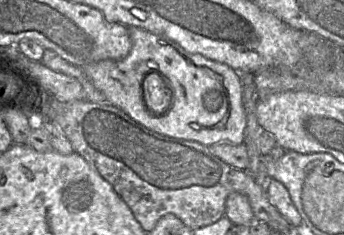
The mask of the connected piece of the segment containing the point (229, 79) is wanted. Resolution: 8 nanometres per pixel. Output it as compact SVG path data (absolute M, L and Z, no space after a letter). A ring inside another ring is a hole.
M128 27L130 38L132 41L132 47L128 55L120 60L113 60L113 59L105 59L98 62L87 64L81 68L83 68L83 71L85 74L90 78L90 80L93 82L95 87L97 87L107 98L107 100L117 107L119 107L121 110L123 110L125 113L127 113L132 119L139 122L140 124L144 125L145 127L158 132L160 134L172 137L172 138L179 138L183 140L190 140L190 141L196 141L199 142L205 146L211 146L213 144L217 143L231 143L233 145L242 144L244 142L245 137L245 127L246 127L246 115L245 110L243 108L242 104L242 74L238 71L232 69L226 64L208 59L204 57L201 54L197 53L189 53L185 49L183 49L178 43L174 42L173 40L167 38L163 35L157 35L154 33L151 33L149 31L146 31L144 29L138 28L138 27ZM156 73L158 74L165 83L169 86L169 88L172 90L172 101L169 109L165 113L152 113L148 110L148 105L146 104L146 101L144 99L144 90L143 90L143 82L146 76L149 74Z

